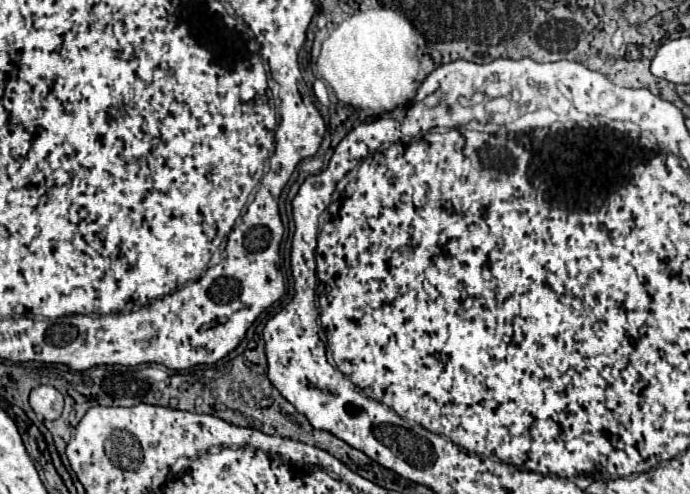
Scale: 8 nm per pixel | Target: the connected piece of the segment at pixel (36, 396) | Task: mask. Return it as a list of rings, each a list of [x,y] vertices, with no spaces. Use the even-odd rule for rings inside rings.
[[[38,386],[30,392],[30,406],[44,420],[56,420],[62,414],[64,398],[52,386]]]

